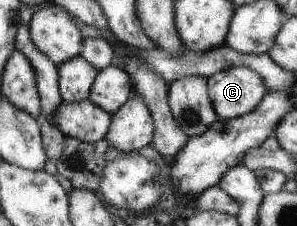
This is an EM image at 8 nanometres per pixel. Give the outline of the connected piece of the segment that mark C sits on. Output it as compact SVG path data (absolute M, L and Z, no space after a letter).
M227 67L206 82L213 111L222 120L251 111L267 93L261 76L246 67Z

